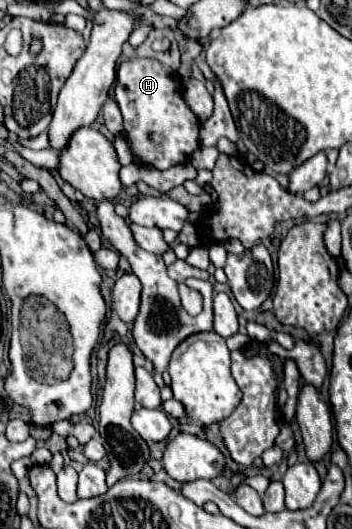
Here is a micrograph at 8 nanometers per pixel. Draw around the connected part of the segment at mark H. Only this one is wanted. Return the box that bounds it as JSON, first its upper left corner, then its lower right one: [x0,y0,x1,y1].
[116,59,200,169]

